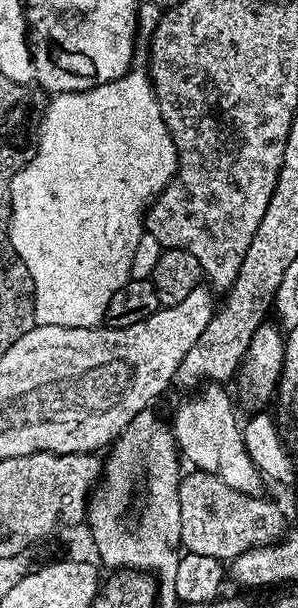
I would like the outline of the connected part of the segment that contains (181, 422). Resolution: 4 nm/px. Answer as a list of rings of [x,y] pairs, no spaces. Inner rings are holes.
[[[209,382],[197,393],[186,397],[186,400],[174,411],[174,423],[172,419],[174,440],[178,443],[181,458],[185,460],[185,462],[187,459],[187,461],[191,463],[189,465],[191,468],[206,471],[210,475],[220,477],[220,481],[224,481],[224,485],[228,485],[237,491],[242,491],[246,495],[253,495],[263,490],[261,487],[262,483],[264,484],[264,476],[252,461],[252,457],[246,448],[246,443],[242,440],[240,419],[238,423],[238,415],[234,412],[235,400],[232,398],[232,395],[232,400],[230,400],[229,393],[222,390],[226,389],[223,389],[219,384]]]

